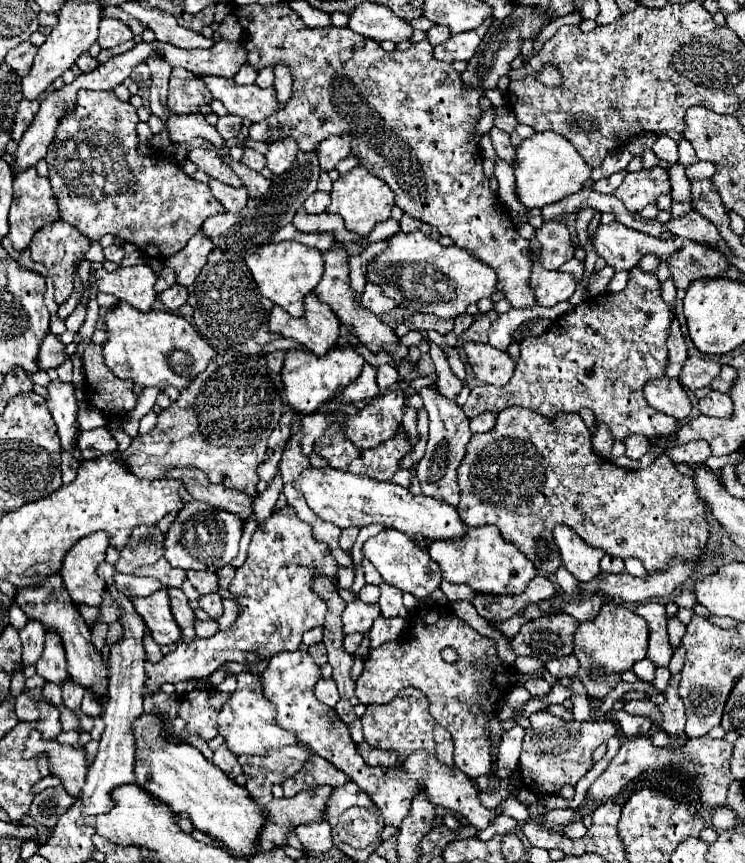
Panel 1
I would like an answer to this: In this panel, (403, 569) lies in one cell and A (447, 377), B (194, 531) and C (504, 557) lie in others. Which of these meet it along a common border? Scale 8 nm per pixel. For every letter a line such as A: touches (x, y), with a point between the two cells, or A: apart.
A: apart
B: apart
C: touches (436, 563)

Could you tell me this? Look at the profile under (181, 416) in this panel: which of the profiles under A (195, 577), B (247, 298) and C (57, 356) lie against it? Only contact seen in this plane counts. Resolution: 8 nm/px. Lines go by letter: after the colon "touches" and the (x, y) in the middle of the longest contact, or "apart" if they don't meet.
A: apart
B: touches (239, 353)
C: apart

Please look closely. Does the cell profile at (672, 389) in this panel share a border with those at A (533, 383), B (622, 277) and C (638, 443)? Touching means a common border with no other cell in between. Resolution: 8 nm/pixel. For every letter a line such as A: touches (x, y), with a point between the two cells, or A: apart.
A: touches (652, 405)
B: apart
C: apart

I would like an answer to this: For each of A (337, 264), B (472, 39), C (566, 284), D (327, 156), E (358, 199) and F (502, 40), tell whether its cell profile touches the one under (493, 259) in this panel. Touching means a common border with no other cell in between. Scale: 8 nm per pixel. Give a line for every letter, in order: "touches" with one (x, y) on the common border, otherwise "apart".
A: apart
B: touches (439, 59)
C: touches (532, 286)
D: touches (337, 135)
E: touches (381, 180)
F: touches (469, 83)

